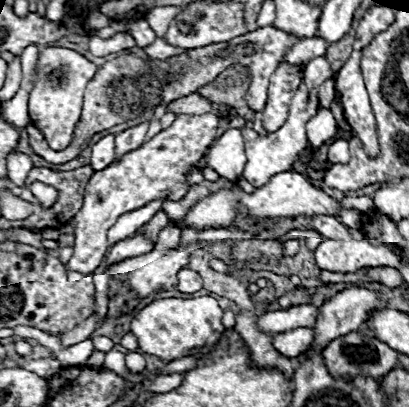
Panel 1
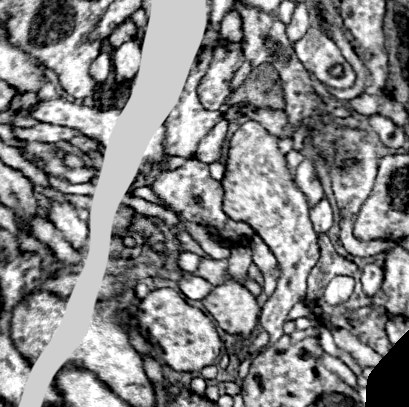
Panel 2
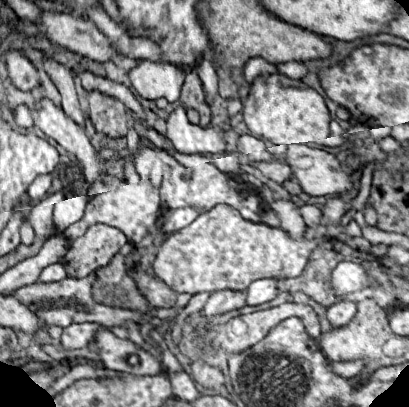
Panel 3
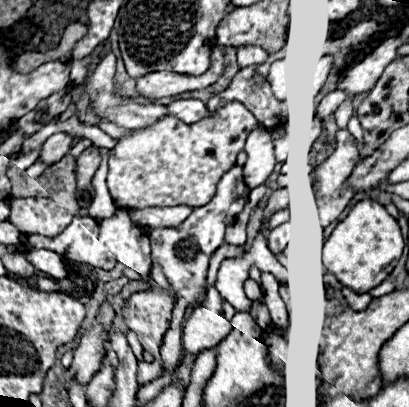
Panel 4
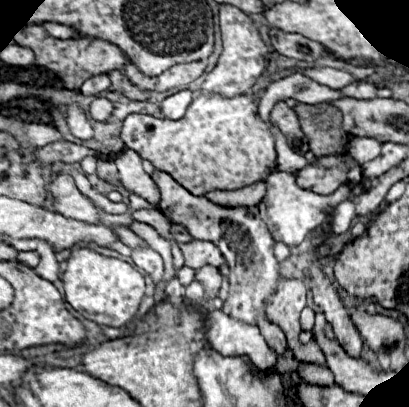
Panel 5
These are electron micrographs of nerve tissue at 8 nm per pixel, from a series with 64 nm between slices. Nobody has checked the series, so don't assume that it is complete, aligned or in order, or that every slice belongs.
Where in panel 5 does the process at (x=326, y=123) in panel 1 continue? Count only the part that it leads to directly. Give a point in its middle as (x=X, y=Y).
(x=341, y=221)

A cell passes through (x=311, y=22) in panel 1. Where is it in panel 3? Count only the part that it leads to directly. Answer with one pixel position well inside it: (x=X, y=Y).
(x=4, y=310)

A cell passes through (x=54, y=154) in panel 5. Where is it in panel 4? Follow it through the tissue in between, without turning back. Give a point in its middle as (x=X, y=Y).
(x=329, y=105)

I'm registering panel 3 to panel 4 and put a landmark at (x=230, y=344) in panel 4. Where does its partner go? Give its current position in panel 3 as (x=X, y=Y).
(x=162, y=50)

